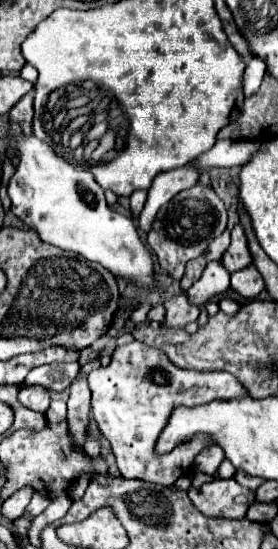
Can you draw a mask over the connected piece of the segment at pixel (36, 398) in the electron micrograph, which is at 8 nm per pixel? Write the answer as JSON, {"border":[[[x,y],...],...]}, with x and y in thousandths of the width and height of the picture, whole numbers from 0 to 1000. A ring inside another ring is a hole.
{"border":[[[115,701],[115,705],[86,705],[65,719],[65,727],[79,730],[79,738],[94,738],[101,745],[165,752],[180,741],[180,712],[144,705],[144,701]]]}

